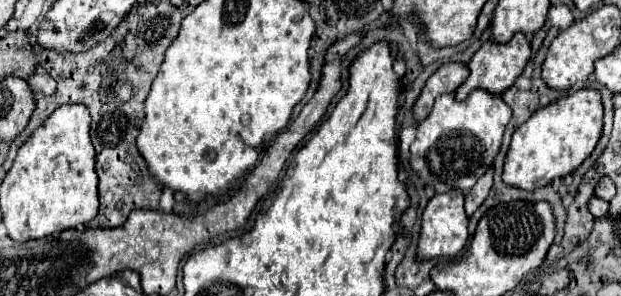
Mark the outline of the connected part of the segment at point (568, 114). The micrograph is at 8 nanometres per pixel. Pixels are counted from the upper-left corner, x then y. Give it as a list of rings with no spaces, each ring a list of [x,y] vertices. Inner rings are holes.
[[[584,87],[572,91],[558,101],[540,107],[526,125],[520,125],[512,135],[512,143],[504,161],[504,181],[520,189],[536,189],[552,183],[558,177],[572,173],[594,151],[604,125],[602,95],[596,89]]]

